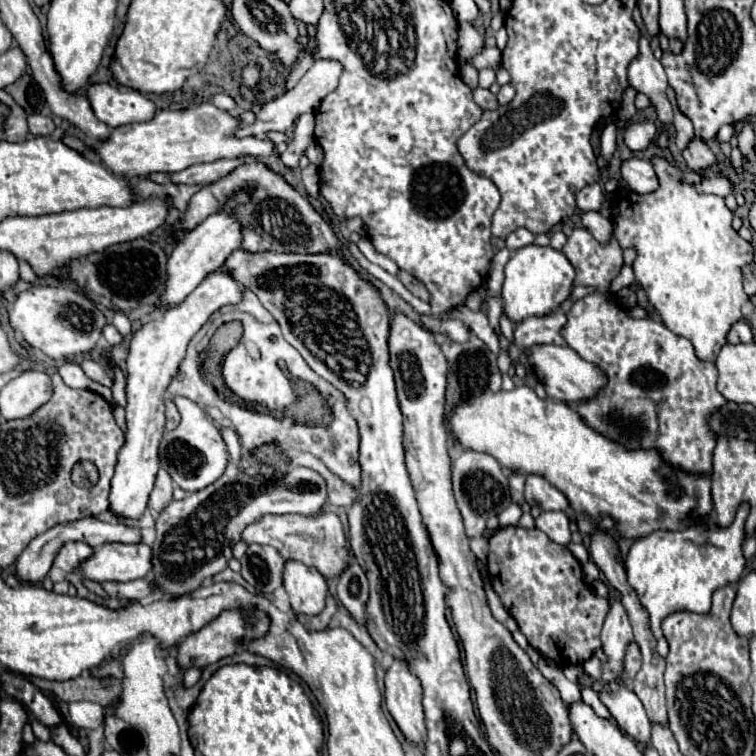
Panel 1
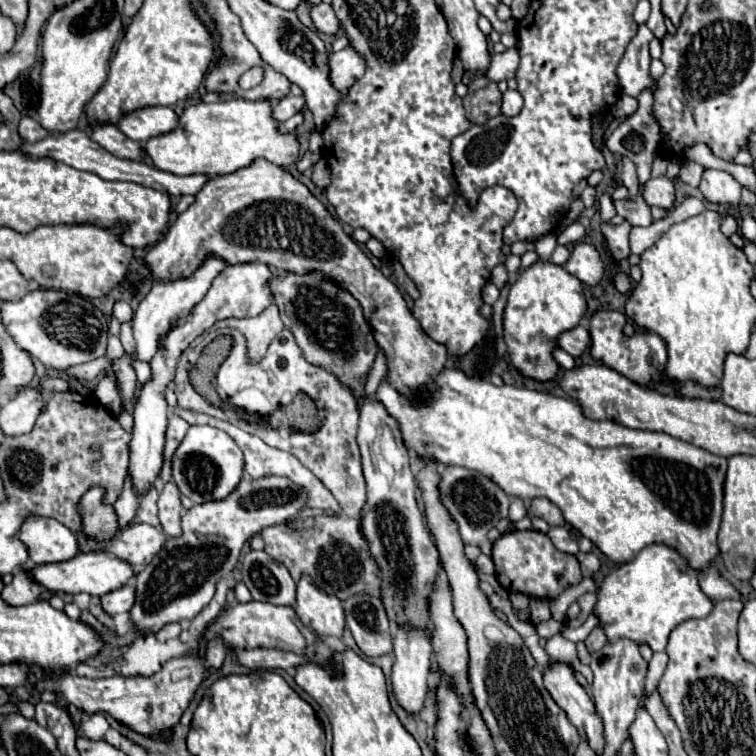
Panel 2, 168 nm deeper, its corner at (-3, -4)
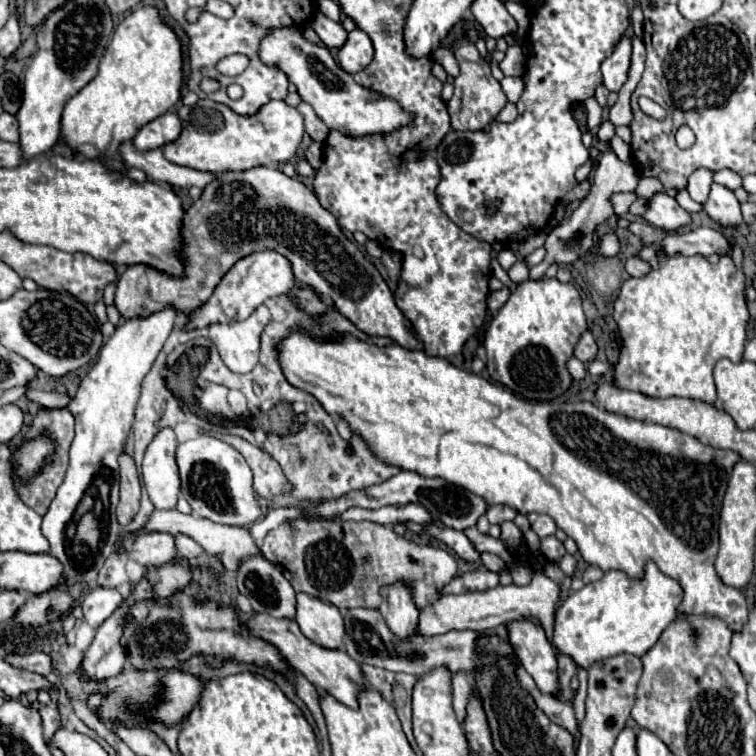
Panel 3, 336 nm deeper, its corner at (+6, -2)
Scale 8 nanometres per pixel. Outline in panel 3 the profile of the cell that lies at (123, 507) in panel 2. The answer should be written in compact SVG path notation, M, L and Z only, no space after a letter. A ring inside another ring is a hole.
M121 452L119 456L119 504L117 504L117 520L121 526L127 526L133 516L139 510L139 498L141 498L141 486L135 470L135 462L127 452Z

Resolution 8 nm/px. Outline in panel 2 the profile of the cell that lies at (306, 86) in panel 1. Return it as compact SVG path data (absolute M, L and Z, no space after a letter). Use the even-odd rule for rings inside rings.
M346 46L340 52L330 54L330 80L338 90L348 90L352 82L360 80L364 76L364 58L352 50L352 46Z

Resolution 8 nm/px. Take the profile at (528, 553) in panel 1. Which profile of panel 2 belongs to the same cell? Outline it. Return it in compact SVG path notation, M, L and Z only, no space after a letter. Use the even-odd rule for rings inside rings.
M512 530L512 532L502 534L502 538L498 538L494 542L492 560L496 566L498 582L508 592L524 592L528 596L554 598L564 588L578 584L582 580L580 564L578 564L576 556L556 550L554 544L550 542L550 538L536 530L526 530L526 532Z

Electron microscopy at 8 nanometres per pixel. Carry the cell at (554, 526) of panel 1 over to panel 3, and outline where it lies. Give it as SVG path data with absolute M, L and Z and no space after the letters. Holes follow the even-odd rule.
M547 536L547 538L541 540L541 554L543 554L547 560L559 564L559 560L561 560L563 554L565 554L565 546L563 546L563 542L557 540L555 536Z

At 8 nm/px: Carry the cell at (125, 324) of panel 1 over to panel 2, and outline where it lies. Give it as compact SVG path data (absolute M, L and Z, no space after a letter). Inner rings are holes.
M118 300L118 302L114 304L114 316L116 316L120 322L128 322L128 320L132 318L132 308L130 308L130 304L124 302L124 300Z

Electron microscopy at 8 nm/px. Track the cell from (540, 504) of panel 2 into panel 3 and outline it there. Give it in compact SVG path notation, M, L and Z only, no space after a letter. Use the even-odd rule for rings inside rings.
M531 512L531 514L527 514L527 516L529 516L529 522L531 522L531 528L537 532L539 538L545 538L545 536L555 534L557 524L553 522L551 516L547 516L547 514L537 514L537 512Z

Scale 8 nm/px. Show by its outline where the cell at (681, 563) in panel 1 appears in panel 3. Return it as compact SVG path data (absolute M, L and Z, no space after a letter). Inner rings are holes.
M653 560L647 562L645 574L641 578L631 578L623 570L609 570L601 580L585 584L581 590L571 592L571 596L563 602L563 606L555 614L555 632L553 642L559 652L569 654L577 666L591 666L595 660L609 658L615 654L635 654L643 656L661 636L661 632L677 618L677 608L683 600L683 588L677 580L665 576Z

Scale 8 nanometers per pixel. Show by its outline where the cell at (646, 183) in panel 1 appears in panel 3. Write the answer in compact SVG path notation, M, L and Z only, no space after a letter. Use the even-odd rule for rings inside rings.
M657 192L649 198L649 210L645 212L645 218L663 230L677 230L691 222L689 212L683 210L677 200L665 192Z

